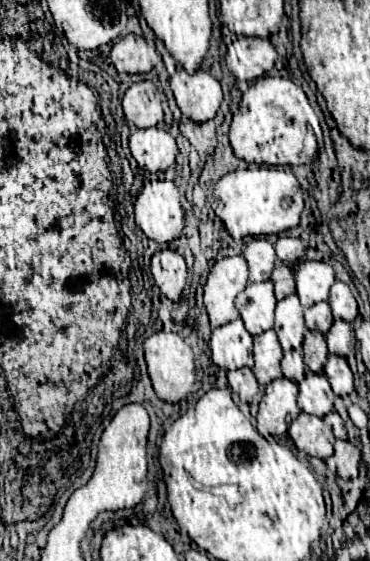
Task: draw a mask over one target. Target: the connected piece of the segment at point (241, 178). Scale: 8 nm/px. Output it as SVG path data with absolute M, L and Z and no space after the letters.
M255 167L255 169L237 169L225 173L213 191L211 203L215 215L225 223L229 235L237 241L249 235L271 235L281 233L299 223L303 211L303 195L299 181L293 173L277 167Z

